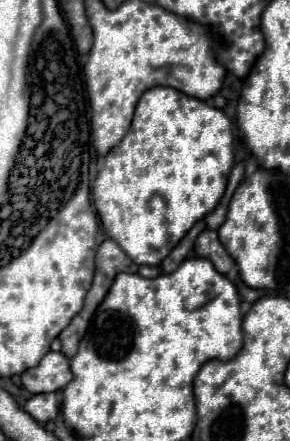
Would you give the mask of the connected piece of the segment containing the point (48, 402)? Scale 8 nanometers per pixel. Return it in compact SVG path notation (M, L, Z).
M52 392L50 394L36 394L26 402L24 410L40 424L54 420L58 416L58 396Z

